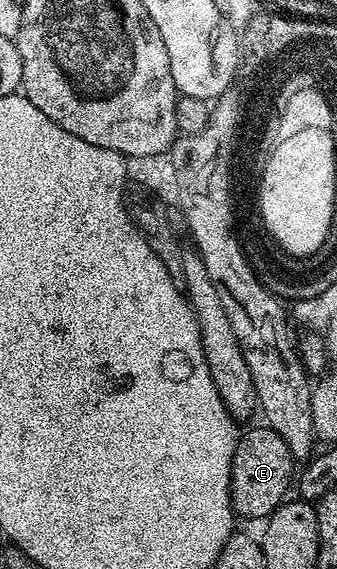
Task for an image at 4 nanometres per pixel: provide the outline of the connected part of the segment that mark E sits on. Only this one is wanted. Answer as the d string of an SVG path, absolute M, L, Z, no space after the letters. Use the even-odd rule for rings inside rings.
M260 424L255 426L251 431L244 433L240 437L237 444L237 452L233 456L233 464L231 465L231 505L235 507L236 515L247 518L260 518L266 520L276 508L283 505L288 497L287 489L292 489L293 475L297 470L297 459L289 452L289 444L285 444L285 440L281 440L281 436L270 426Z

